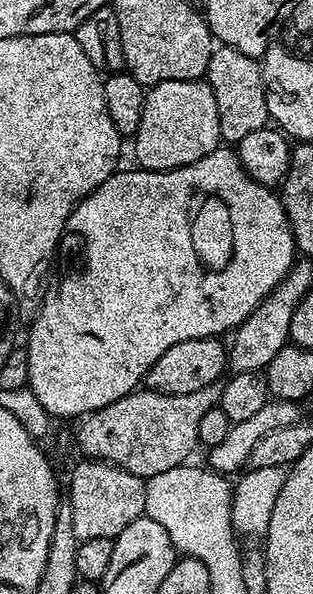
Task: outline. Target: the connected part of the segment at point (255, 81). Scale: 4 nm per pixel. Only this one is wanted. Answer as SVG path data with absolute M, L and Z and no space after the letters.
M217 46L210 57L206 81L218 101L220 137L225 144L237 145L254 130L269 126L266 89L261 64L255 58L233 47Z

